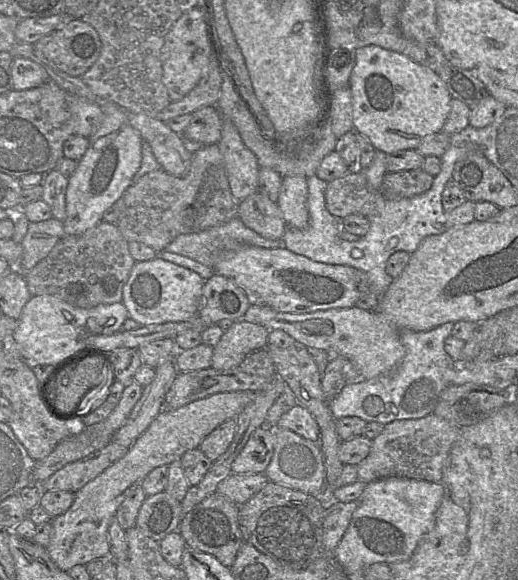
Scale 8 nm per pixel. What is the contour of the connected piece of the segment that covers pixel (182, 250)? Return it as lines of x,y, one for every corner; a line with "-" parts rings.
238,218
196,233
181,234
165,250
189,257
214,270
217,258
224,252
244,245
262,248
285,248
282,239
270,240
244,225

